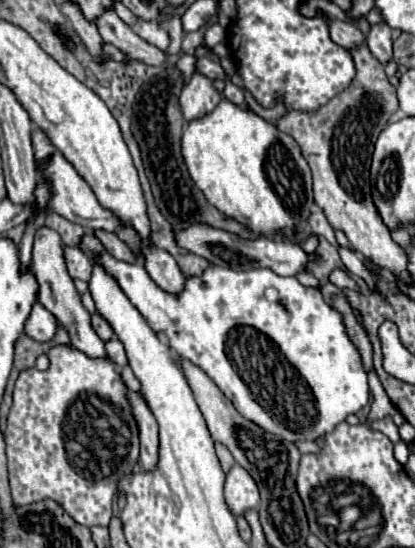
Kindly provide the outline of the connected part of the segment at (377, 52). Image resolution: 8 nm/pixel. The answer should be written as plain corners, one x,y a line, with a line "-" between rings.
376,23
376,25
372,25
370,33
366,35
366,43
368,43
372,55
384,65
392,59
392,37
390,37
390,33
392,33
392,29
386,23

